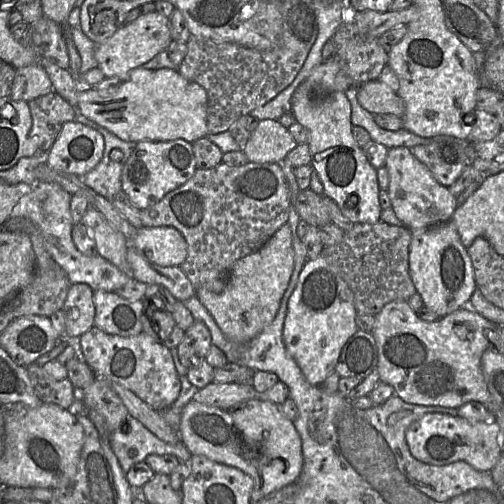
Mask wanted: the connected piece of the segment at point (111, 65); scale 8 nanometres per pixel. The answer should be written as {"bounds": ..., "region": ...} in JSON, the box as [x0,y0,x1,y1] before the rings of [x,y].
{"bounds":[95,11,172,81],"region":[[[158,11],[149,12],[122,25],[111,37],[97,44],[95,58],[107,78],[116,77],[125,81],[131,71],[143,67],[161,51],[166,50],[172,40],[170,18]]]}

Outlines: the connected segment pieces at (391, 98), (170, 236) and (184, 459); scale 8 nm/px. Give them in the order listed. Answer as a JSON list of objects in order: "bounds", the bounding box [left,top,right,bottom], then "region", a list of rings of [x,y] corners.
[{"bounds":[357,80,405,118],"region":[[[379,80],[367,81],[359,86],[357,100],[372,114],[392,114],[402,118],[405,105],[401,97]]]},{"bounds":[130,226,188,266],"region":[[[171,226],[136,228],[130,245],[150,262],[159,266],[181,266],[188,255],[184,236]]]},{"bounds":[110,414,193,473],"region":[[[130,414],[122,429],[110,434],[110,444],[124,473],[150,454],[174,455],[180,463],[188,463],[193,456],[181,441],[175,445],[166,443]]]}]

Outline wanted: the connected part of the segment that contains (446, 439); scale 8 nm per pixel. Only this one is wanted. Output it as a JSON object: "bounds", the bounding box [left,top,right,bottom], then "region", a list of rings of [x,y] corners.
{"bounds":[406,413,502,472],"region":[[[427,413],[414,421],[406,431],[406,442],[412,456],[418,461],[436,466],[465,461],[480,472],[490,472],[502,452],[500,428],[493,419],[469,422],[444,413]]]}

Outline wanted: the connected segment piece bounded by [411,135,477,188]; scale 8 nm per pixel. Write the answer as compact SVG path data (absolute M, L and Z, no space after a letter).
M446 135L431 138L430 143L417 145L411 151L427 167L435 180L448 188L460 177L465 167L472 164L473 159L477 157L476 153L466 139Z

